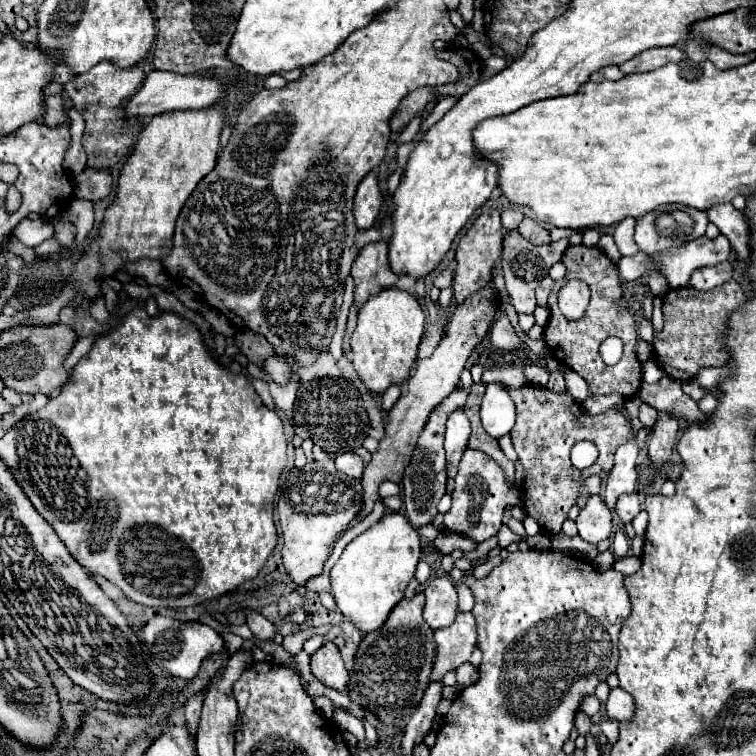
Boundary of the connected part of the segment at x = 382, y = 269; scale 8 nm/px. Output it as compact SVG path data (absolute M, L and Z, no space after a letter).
M375 242L367 244L353 268L351 268L351 278L355 282L355 292L353 292L353 306L359 310L371 296L379 294L383 288L395 288L395 282L399 280L397 274L391 272L389 260L387 260L387 242Z

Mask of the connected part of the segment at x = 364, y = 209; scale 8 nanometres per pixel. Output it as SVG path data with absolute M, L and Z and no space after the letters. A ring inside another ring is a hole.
M369 172L357 186L355 192L355 202L353 202L353 216L355 216L355 224L357 228L371 228L377 220L379 208L381 208L383 196L377 184L377 176L373 172Z

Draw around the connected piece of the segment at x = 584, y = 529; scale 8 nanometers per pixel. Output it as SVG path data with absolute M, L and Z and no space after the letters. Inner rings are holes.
M591 496L585 504L585 508L577 516L577 528L579 536L587 540L589 544L597 544L601 540L607 540L613 534L613 522L611 512L605 506L601 496Z

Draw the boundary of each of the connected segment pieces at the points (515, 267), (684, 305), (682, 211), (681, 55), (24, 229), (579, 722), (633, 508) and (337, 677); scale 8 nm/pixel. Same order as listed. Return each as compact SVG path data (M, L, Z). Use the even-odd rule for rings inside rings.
M513 230L505 236L501 268L503 268L507 292L509 292L511 302L519 314L533 314L533 310L537 306L535 304L535 286L549 274L549 268L561 260L567 246L569 246L567 240L559 240L559 242L551 242L551 244L543 244L543 246L533 246L531 242L523 240L517 230Z
M729 280L723 286L717 286L707 292L693 288L669 290L663 296L663 318L665 328L655 336L655 360L659 368L675 380L693 380L697 372L705 366L725 366L727 352L723 348L723 334L729 314L747 300L739 282Z
M683 204L659 206L657 210L637 218L635 242L637 242L639 250L643 250L647 254L655 254L663 248L681 246L681 244L687 244L687 242L703 236L707 222L709 222L709 218L707 218L707 212L703 212L703 210L695 210L695 208L689 208L689 206L683 206Z
M667 46L667 48L649 48L647 52L637 54L635 58L623 62L619 68L623 74L635 74L635 72L651 72L667 62L681 62L685 60L685 52L679 46Z
M21 220L21 224L13 230L13 236L19 238L27 246L37 246L43 240L53 238L53 220Z
M579 710L579 712L575 714L575 726L577 726L579 734L585 736L585 734L591 730L591 718L589 718L583 710Z
M623 494L623 496L619 496L615 512L617 512L617 516L621 518L623 524L629 524L639 514L639 510L641 510L641 506L639 506L637 494Z
M327 642L323 648L319 648L311 656L311 672L327 688L333 688L339 692L347 690L349 674L347 674L343 660L341 660L339 648L333 642Z

